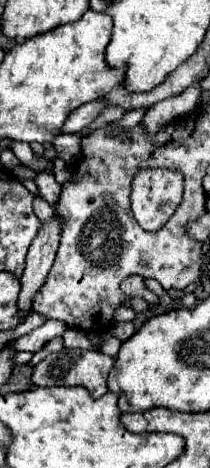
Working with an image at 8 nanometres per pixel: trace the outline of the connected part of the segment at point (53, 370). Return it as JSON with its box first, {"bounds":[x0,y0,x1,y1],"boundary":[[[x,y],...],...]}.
{"bounds":[32,348,114,398],"boundary":[[[64,348],[56,354],[48,354],[38,366],[32,370],[32,384],[34,386],[84,386],[92,398],[100,398],[106,388],[106,376],[114,366],[114,358],[98,352],[98,350],[70,350]]]}

